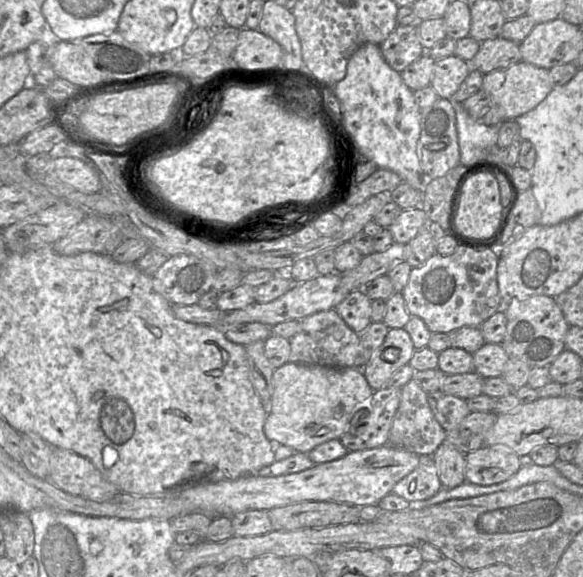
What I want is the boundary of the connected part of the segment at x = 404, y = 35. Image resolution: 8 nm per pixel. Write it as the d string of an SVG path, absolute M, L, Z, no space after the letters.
M415 24L397 25L380 44L380 49L386 62L398 72L402 72L426 52Z

